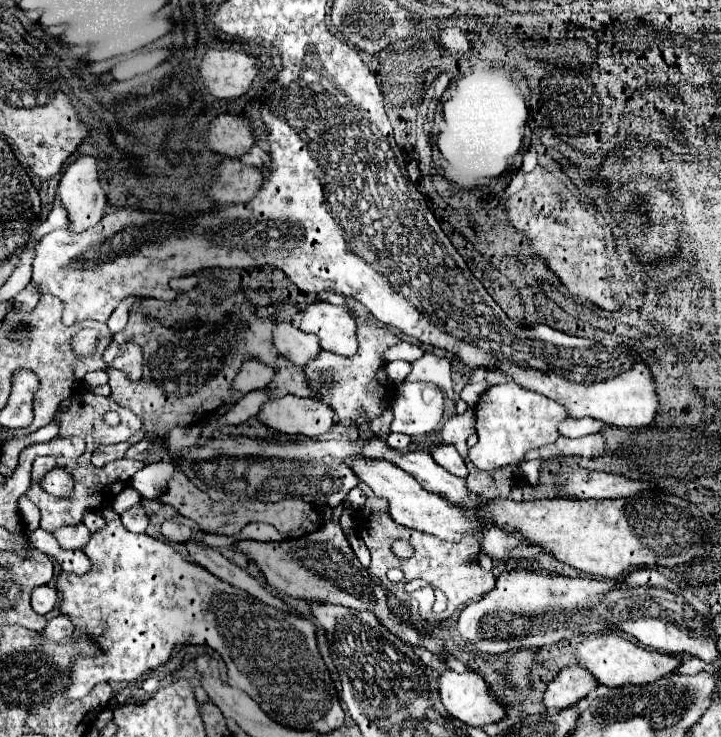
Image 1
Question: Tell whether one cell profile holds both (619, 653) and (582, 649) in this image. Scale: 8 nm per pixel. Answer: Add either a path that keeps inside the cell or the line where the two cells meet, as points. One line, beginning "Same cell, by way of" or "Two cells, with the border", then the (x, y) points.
Same cell, by way of (608, 649)

